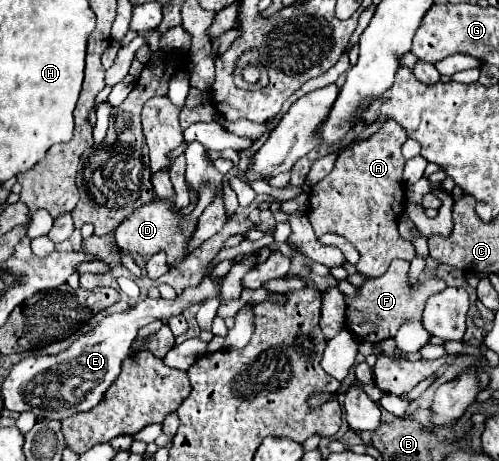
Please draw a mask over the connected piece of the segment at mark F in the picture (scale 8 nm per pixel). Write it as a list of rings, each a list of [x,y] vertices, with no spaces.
[[[393,260],[389,270],[381,278],[367,280],[361,286],[361,294],[357,300],[345,298],[345,325],[361,342],[379,344],[387,338],[393,338],[397,334],[397,330],[401,328],[401,322],[422,319],[423,310],[425,310],[423,306],[425,306],[429,294],[437,294],[437,292],[445,290],[445,282],[439,278],[429,278],[429,280],[421,282],[415,290],[409,290],[405,284],[407,272],[409,272],[409,262]]]

